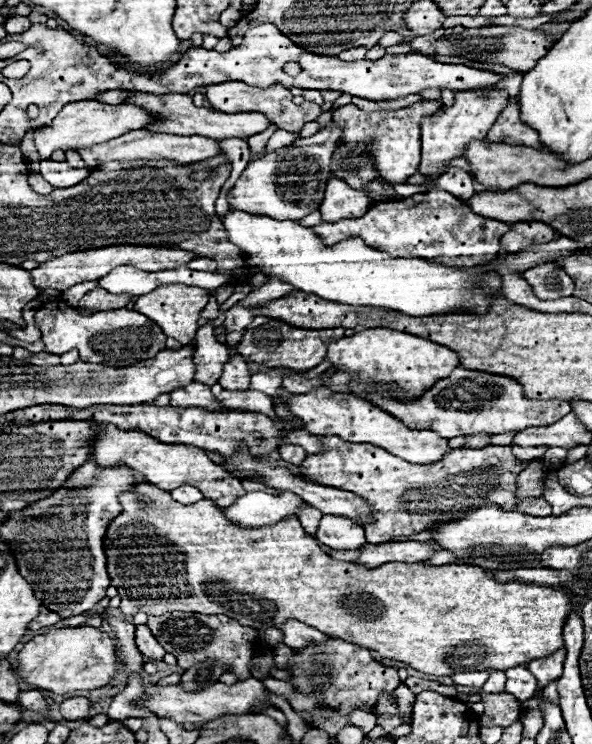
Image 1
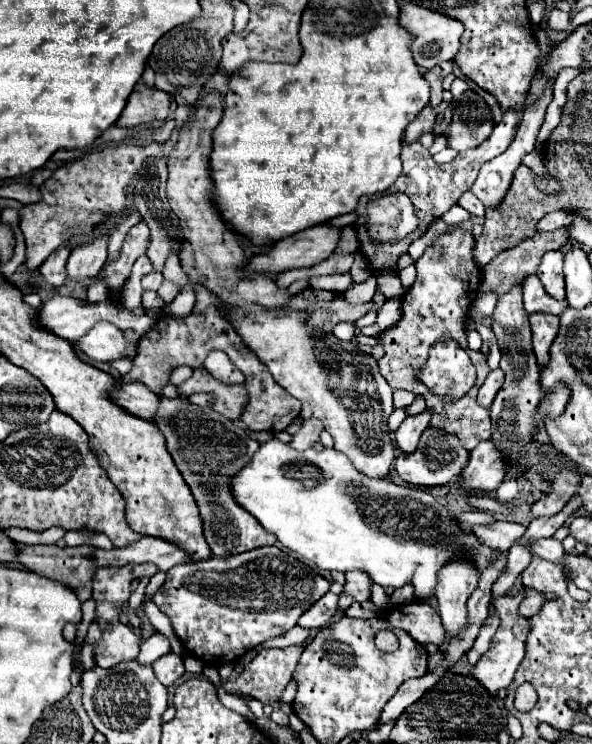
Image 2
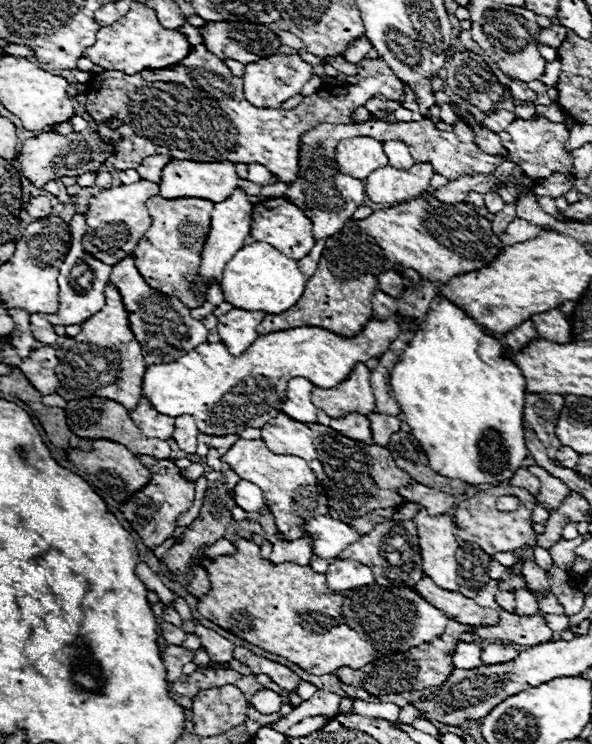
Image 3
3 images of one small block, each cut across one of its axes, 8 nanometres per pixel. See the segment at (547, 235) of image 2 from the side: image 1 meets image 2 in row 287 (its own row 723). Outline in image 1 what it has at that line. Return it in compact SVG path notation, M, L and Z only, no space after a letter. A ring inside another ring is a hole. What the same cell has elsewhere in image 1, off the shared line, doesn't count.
M482 694L484 714L480 718L482 726L502 726L508 728L520 718L520 702L512 694Z

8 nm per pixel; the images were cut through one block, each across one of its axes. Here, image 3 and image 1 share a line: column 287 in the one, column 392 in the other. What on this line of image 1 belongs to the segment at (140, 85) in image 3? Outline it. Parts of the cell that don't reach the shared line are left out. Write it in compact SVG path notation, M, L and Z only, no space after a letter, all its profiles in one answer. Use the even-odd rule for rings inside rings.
M422 100L414 106L400 110L382 110L382 112L364 112L354 104L346 104L334 110L332 122L342 126L342 136L338 146L354 150L366 144L368 158L380 172L380 176L390 184L404 184L408 176L416 174L420 164L420 118L434 114L442 106L440 100Z

